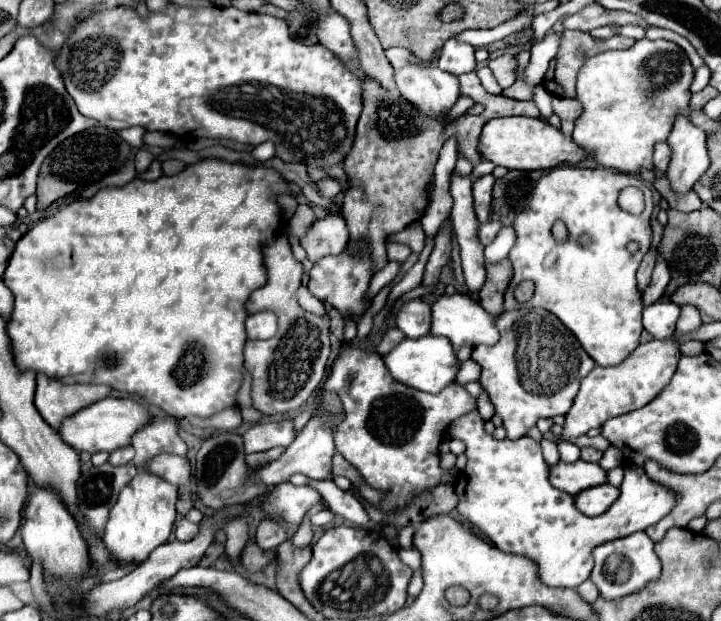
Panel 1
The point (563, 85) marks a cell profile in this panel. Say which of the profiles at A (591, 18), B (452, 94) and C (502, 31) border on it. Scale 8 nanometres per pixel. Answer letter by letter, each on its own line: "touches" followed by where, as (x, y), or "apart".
A: touches (577, 29)
B: apart
C: apart

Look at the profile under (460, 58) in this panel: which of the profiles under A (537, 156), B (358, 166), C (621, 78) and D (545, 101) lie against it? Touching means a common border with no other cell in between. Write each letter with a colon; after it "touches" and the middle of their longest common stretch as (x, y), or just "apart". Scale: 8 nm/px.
A: apart
B: touches (465, 72)
C: apart
D: apart

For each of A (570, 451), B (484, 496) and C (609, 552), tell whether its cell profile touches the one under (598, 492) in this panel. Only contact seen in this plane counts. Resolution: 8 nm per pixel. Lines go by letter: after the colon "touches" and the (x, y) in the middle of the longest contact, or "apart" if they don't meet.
A: apart
B: touches (594, 515)
C: apart

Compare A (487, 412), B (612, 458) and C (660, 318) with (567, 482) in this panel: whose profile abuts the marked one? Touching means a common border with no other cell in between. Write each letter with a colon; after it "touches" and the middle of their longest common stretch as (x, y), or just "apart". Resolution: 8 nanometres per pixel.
A: apart
B: touches (601, 467)
C: apart

